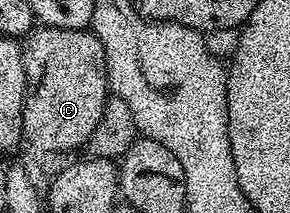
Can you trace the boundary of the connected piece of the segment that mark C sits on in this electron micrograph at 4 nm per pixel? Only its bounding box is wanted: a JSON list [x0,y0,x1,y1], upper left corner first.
[22,26,109,151]

